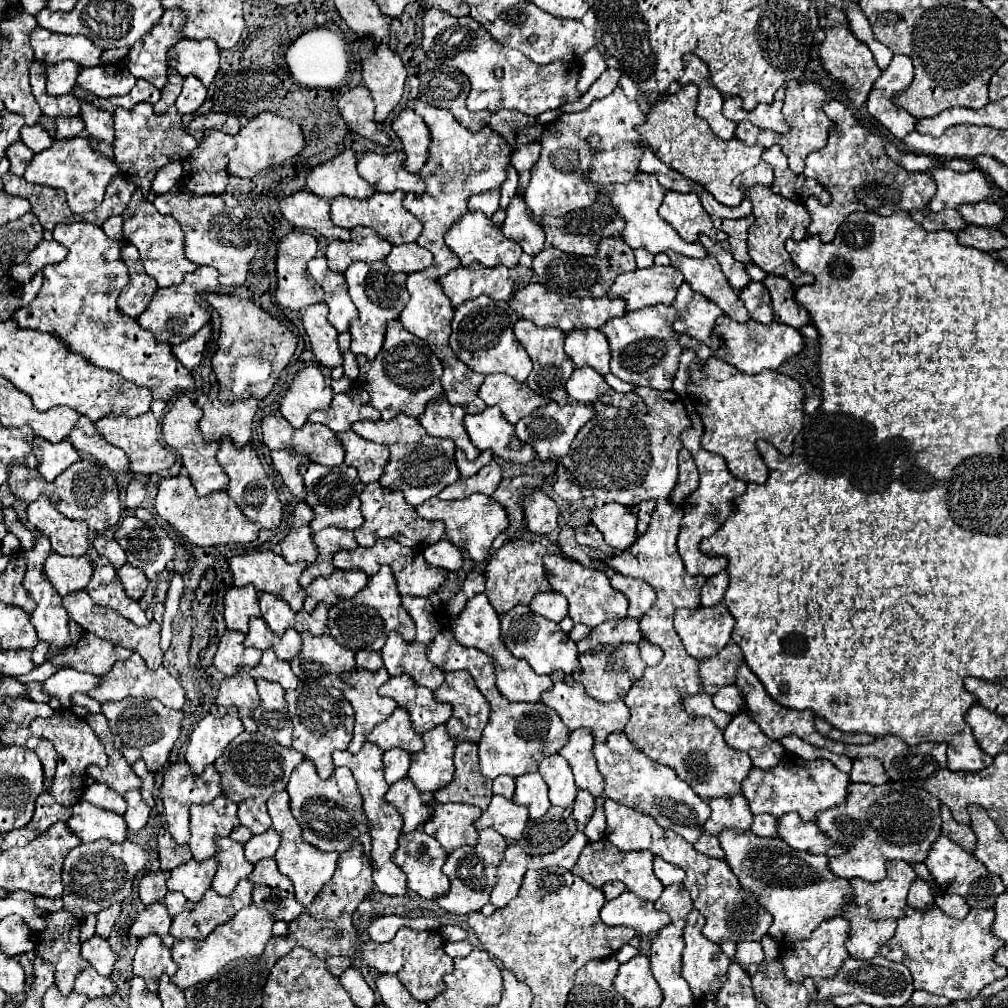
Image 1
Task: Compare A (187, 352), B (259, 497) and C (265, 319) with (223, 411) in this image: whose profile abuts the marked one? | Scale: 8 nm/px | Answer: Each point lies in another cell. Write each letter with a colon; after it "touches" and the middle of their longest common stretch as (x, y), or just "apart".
A: apart
B: touches (234, 443)
C: touches (238, 401)

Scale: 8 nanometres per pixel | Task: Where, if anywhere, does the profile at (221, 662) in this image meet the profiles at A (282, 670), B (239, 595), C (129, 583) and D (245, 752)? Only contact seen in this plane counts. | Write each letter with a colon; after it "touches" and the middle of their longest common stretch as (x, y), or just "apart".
A: touches (257, 664)
B: touches (236, 630)
C: apart
D: apart

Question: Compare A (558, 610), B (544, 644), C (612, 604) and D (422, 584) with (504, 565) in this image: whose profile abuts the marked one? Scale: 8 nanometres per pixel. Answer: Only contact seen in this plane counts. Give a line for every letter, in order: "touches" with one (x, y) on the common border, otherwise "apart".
A: touches (540, 591)
B: touches (514, 606)
C: touches (545, 569)
D: apart

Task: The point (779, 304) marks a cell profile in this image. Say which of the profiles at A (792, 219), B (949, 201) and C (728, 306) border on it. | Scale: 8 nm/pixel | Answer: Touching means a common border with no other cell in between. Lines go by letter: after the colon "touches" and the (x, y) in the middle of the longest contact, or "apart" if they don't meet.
A: touches (784, 278)
B: apart
C: apart

